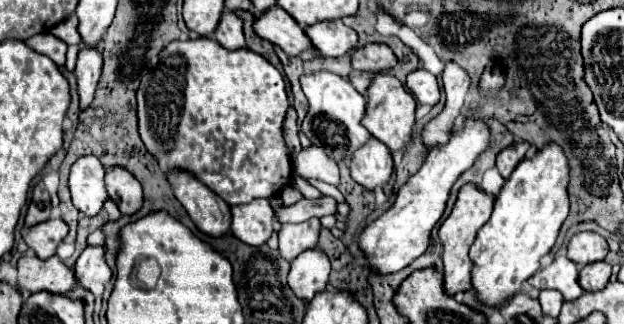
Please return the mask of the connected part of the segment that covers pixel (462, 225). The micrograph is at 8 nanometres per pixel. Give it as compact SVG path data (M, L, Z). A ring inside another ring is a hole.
M466 184L458 192L458 200L456 200L456 204L452 208L452 214L440 226L440 240L442 240L442 246L444 246L444 252L442 252L442 262L444 262L444 292L448 296L454 296L456 292L466 292L470 288L472 262L468 258L468 250L470 250L478 230L488 222L488 218L492 214L492 204L494 204L492 196L484 194L474 184Z

